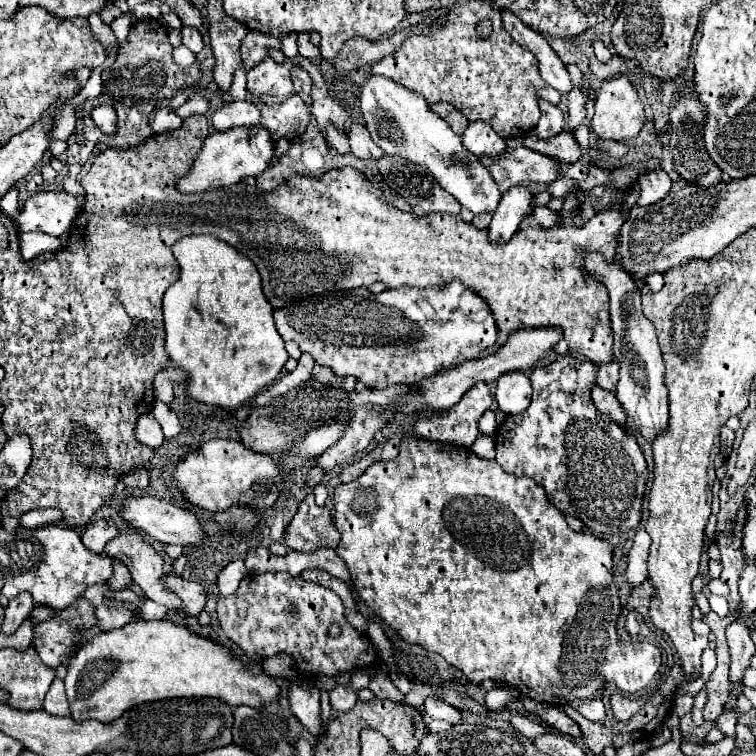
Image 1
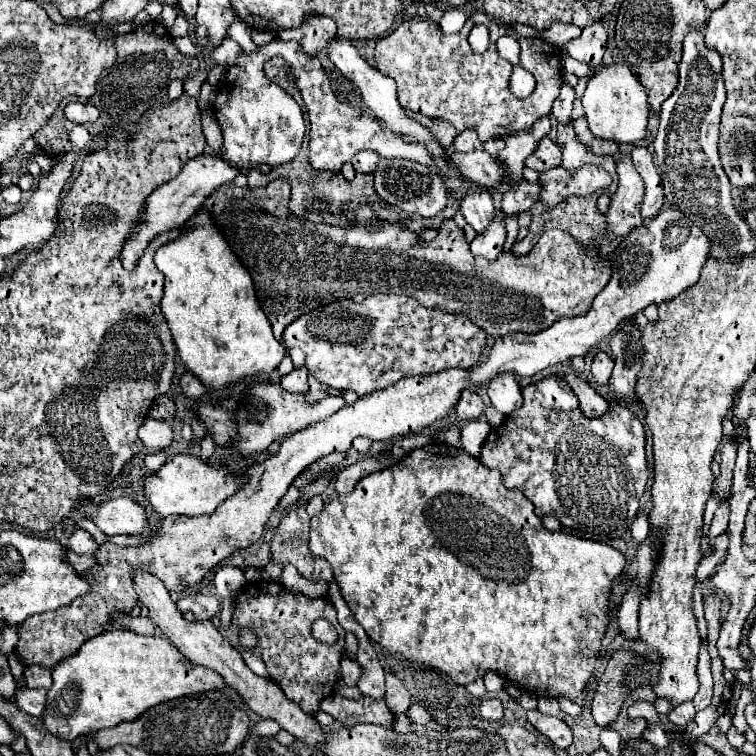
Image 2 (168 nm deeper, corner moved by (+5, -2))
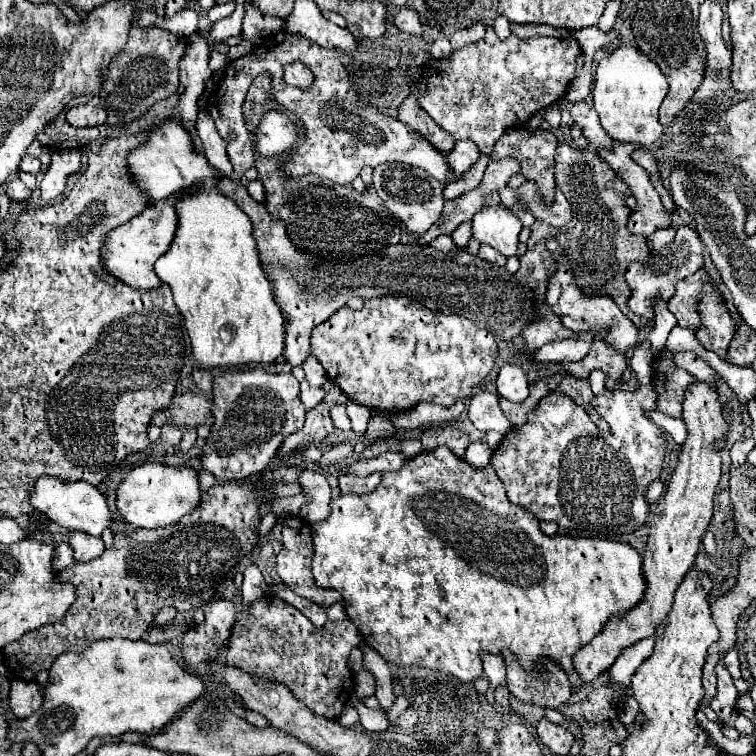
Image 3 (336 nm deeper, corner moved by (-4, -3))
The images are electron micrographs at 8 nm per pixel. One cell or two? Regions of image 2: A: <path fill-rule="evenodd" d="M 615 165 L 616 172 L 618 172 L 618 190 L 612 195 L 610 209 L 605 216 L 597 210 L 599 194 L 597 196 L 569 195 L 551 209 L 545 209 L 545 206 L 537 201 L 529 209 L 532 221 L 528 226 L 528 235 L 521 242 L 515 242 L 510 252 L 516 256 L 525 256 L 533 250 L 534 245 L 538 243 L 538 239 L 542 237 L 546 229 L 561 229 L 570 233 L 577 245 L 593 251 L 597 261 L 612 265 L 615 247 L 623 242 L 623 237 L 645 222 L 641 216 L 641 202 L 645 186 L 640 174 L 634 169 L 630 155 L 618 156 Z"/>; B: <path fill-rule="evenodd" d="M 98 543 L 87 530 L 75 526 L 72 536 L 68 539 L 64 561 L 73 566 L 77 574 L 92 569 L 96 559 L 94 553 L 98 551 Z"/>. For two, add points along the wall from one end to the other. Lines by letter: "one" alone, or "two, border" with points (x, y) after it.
A: two, border (605, 216), (606, 232), (611, 237), (622, 237)
B: two, border (66, 548), (71, 549), (77, 554), (87, 553), (92, 555)

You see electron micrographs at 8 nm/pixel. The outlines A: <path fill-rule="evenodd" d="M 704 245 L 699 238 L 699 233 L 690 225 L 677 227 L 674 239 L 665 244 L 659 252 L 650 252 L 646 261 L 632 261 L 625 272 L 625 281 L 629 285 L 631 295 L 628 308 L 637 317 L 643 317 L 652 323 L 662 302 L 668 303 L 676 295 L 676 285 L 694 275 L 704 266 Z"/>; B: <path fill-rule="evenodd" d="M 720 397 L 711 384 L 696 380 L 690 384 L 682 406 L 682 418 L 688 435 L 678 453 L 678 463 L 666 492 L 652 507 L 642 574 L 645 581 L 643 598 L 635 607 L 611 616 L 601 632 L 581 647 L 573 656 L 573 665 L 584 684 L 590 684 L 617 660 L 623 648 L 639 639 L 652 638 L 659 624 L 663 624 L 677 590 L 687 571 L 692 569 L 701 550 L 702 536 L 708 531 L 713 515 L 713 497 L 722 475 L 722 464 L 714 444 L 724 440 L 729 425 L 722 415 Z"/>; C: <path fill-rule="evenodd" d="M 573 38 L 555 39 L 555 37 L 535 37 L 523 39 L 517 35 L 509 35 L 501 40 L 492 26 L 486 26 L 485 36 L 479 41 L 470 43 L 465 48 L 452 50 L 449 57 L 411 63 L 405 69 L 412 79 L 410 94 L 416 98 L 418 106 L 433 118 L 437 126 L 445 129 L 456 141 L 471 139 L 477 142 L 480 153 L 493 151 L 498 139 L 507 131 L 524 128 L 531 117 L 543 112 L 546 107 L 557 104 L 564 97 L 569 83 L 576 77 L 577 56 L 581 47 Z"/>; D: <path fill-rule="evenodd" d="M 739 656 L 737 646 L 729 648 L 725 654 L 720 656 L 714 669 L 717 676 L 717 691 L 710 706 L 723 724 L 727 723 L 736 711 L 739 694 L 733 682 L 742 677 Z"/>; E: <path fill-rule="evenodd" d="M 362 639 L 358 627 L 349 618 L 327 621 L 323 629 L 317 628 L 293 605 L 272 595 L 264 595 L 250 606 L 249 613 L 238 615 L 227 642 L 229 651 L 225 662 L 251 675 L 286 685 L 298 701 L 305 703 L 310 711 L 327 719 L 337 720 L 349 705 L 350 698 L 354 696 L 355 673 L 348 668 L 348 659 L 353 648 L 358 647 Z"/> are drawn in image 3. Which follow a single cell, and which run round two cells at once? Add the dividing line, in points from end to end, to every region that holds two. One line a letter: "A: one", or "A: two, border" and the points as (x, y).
A: one
B: one
C: one
D: two, border (723, 655), (724, 667), (734, 679)
E: one

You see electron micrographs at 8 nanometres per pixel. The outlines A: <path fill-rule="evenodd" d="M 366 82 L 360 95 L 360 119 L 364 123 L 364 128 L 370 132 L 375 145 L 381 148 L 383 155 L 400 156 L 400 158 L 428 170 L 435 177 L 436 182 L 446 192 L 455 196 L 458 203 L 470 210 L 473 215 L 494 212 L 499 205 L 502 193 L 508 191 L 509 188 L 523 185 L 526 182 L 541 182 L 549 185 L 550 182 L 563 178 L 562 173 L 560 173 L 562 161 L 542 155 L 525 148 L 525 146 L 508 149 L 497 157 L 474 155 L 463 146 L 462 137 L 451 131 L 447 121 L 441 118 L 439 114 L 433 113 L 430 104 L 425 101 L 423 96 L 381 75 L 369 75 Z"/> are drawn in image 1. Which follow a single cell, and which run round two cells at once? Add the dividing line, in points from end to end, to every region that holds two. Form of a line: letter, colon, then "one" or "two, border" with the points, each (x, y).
A: two, border (480, 157), (482, 165), (502, 192)

